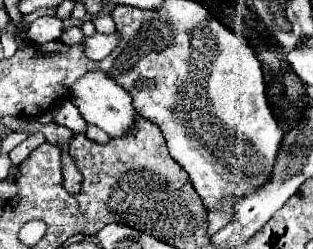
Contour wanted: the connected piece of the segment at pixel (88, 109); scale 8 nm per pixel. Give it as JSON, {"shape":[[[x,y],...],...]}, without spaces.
{"shape":[[[91,70],[85,72],[73,86],[71,86],[71,102],[77,106],[77,110],[81,112],[81,116],[89,122],[99,126],[101,130],[105,130],[111,138],[123,136],[127,132],[127,128],[133,126],[135,118],[139,118],[139,114],[135,112],[133,104],[131,104],[131,96],[105,72],[99,70]]]}

